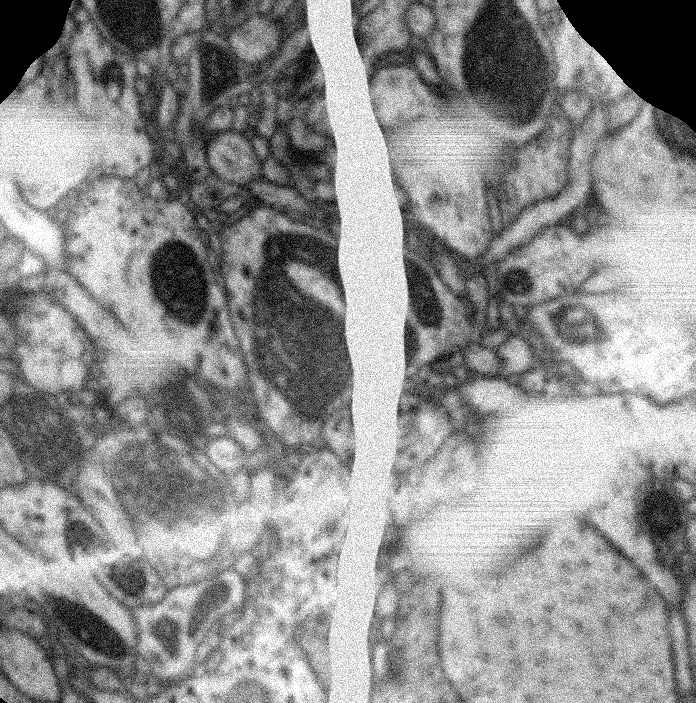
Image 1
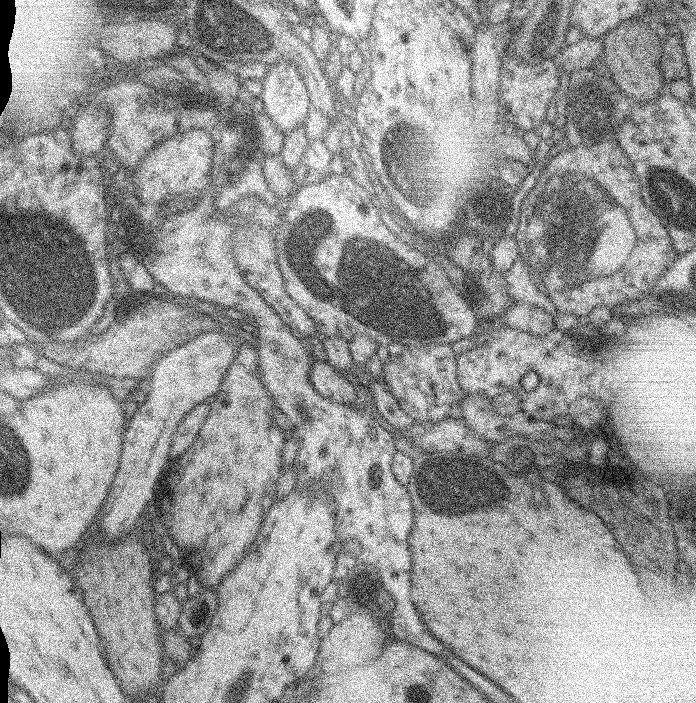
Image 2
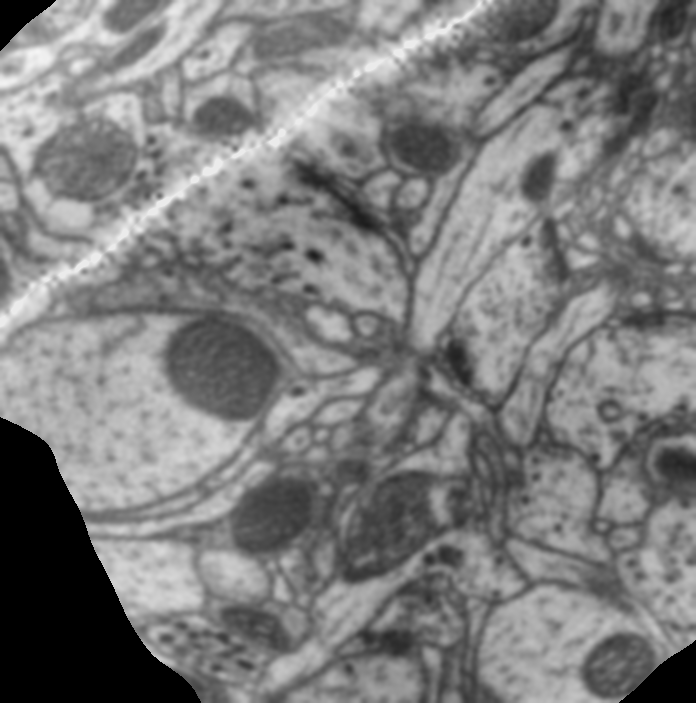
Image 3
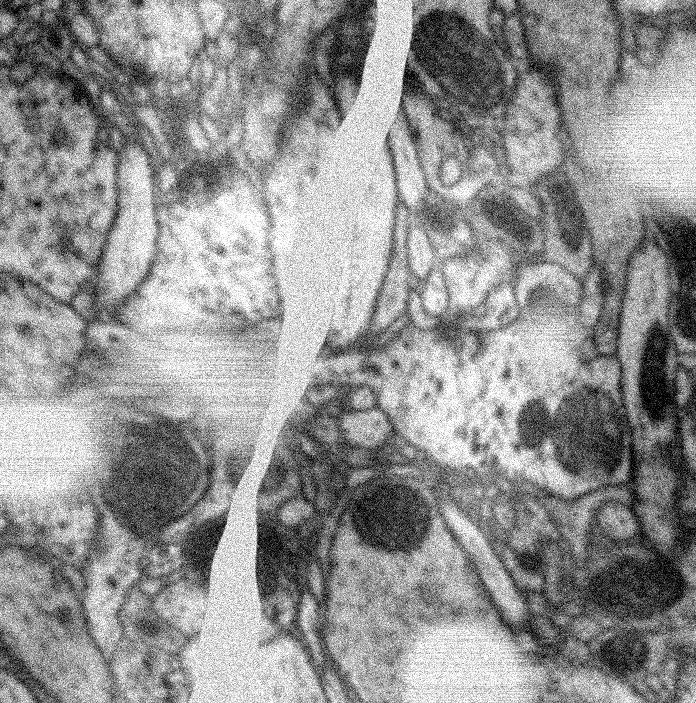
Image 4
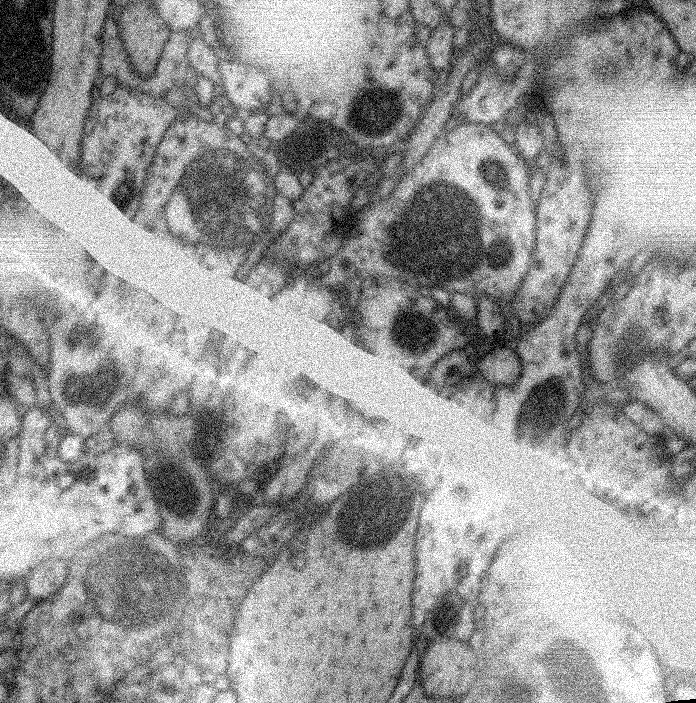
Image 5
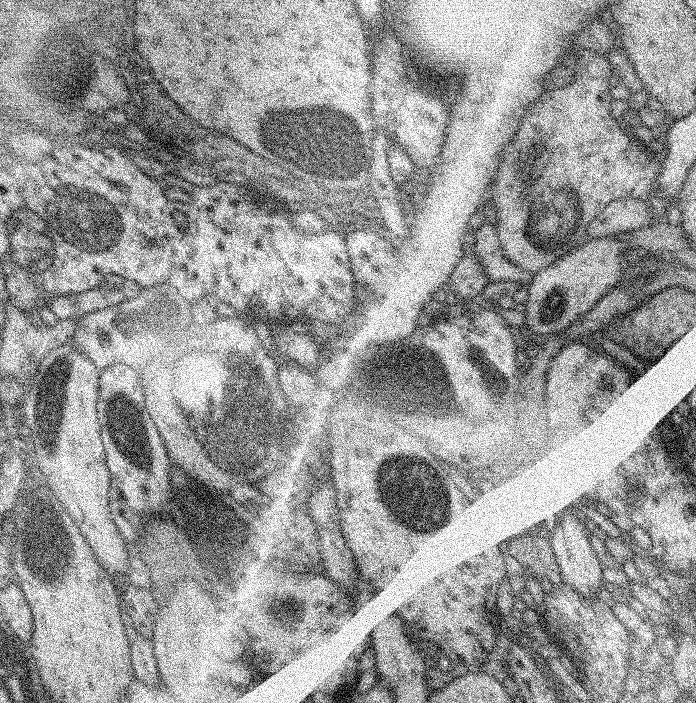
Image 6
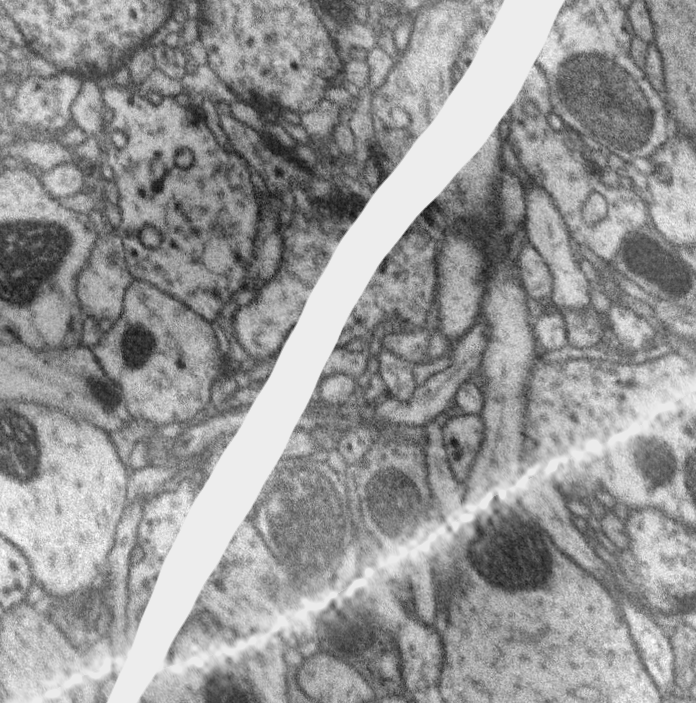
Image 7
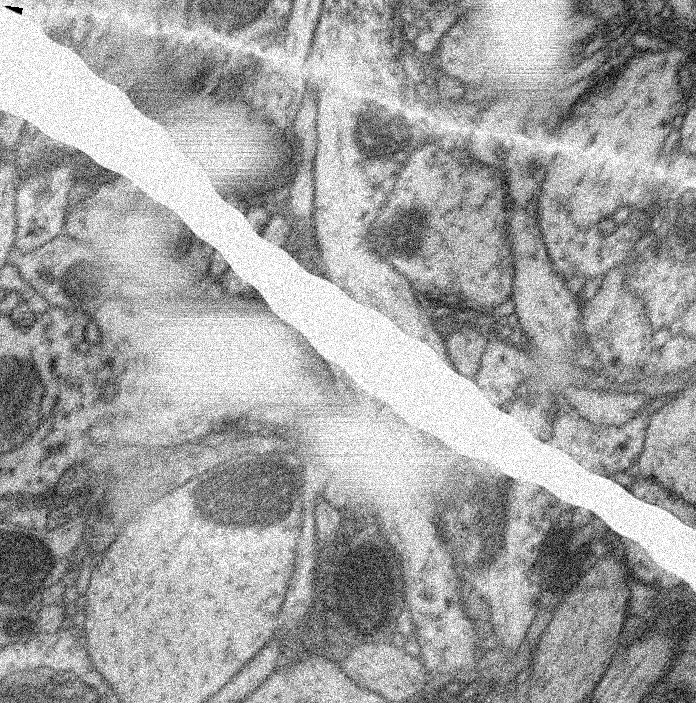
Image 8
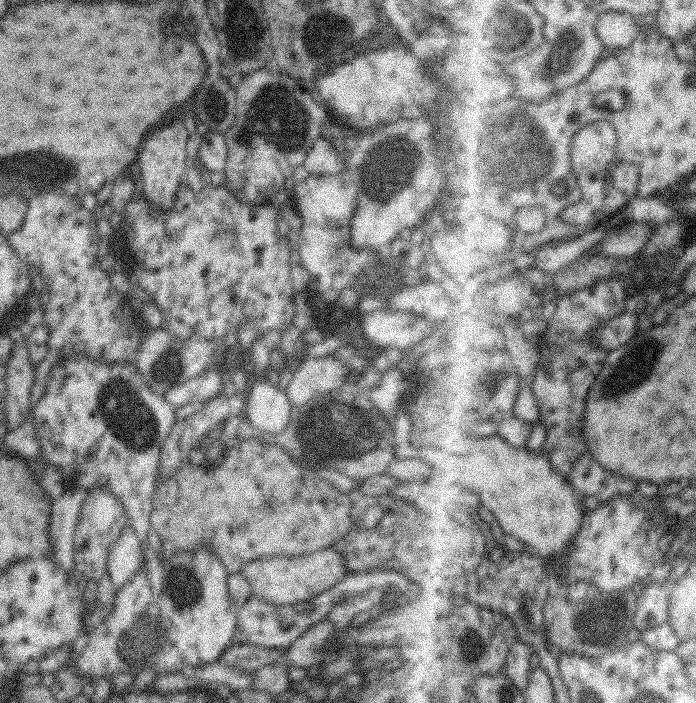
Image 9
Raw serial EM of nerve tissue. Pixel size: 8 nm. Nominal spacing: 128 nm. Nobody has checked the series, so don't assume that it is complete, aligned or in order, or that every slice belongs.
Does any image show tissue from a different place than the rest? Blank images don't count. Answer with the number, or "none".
9

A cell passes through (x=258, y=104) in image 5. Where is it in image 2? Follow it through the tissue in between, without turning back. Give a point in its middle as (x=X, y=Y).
(x=525, y=93)

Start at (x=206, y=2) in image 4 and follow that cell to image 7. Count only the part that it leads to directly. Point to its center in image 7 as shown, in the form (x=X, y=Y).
(x=359, y=36)

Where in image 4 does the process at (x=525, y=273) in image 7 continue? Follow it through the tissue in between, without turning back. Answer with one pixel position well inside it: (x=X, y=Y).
(x=419, y=252)

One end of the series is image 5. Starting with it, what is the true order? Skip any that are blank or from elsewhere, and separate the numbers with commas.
5, 2, 1, 6, 8, 3, 4, 7

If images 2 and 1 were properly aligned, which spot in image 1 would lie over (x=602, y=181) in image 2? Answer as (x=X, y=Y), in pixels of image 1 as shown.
(x=109, y=488)

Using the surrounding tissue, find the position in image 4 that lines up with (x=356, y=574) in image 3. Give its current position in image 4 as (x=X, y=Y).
(x=126, y=525)

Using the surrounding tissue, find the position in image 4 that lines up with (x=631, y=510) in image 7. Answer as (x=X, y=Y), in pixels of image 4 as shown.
(x=507, y=478)

